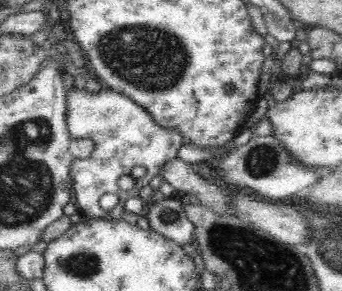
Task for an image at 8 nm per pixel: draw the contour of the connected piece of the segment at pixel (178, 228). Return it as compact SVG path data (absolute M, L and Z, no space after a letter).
M167 198L155 202L150 208L148 214L144 213L143 216L151 222L152 230L181 247L194 243L195 226L192 219L185 214L181 202Z

